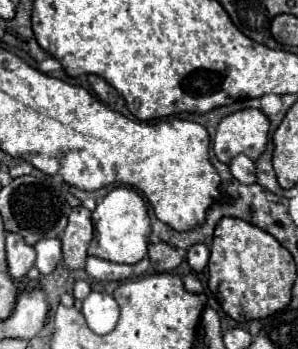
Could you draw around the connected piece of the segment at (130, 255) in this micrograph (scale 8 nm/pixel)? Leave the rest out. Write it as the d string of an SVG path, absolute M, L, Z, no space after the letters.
M119 186L111 190L93 210L93 226L95 226L95 236L87 248L89 256L97 256L109 262L117 264L137 264L147 256L147 246L149 246L149 236L151 236L151 220L147 214L147 204L145 200L137 194L133 188Z

